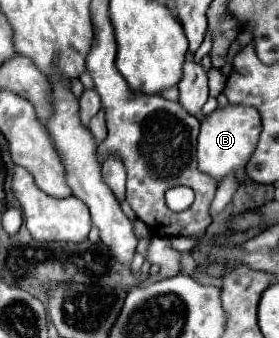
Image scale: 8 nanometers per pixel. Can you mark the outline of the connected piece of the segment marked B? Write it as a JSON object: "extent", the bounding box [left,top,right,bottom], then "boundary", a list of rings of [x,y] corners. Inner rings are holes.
{"extent":[198,105,262,183],"boundary":[[[228,105],[226,109],[216,109],[212,115],[202,119],[202,129],[198,135],[198,169],[202,173],[208,173],[212,179],[220,181],[226,175],[234,175],[238,183],[244,181],[244,167],[250,159],[250,155],[256,149],[258,137],[262,131],[260,113],[254,107],[242,107],[242,105]]]}

